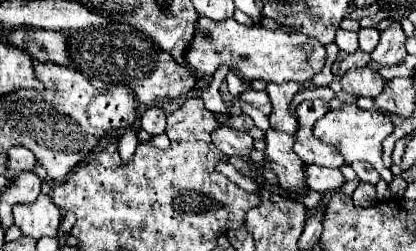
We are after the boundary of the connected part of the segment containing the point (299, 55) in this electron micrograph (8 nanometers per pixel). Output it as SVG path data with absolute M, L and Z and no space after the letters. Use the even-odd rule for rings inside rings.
M207 17L199 19L199 31L193 37L193 43L189 51L185 53L185 61L191 69L199 73L213 75L219 65L237 67L243 71L247 81L253 79L265 79L273 83L285 83L285 81L297 81L305 83L311 81L313 75L317 75L325 61L327 61L327 49L321 41L305 37L299 31L283 31L283 29L265 29L265 27L245 27L239 25L235 19L227 19L221 23L213 23Z

